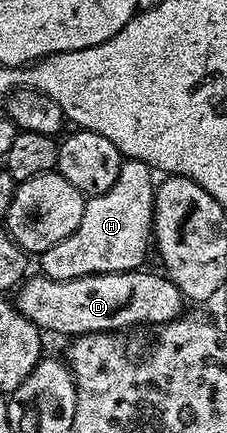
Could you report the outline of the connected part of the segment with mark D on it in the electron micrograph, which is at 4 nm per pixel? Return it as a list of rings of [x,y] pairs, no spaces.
[[[148,269],[128,272],[92,274],[71,280],[54,280],[41,274],[27,275],[17,285],[16,307],[43,333],[59,332],[65,338],[82,336],[85,332],[121,333],[121,328],[130,328],[142,322],[161,326],[183,315],[186,299],[169,277],[154,274]]]

